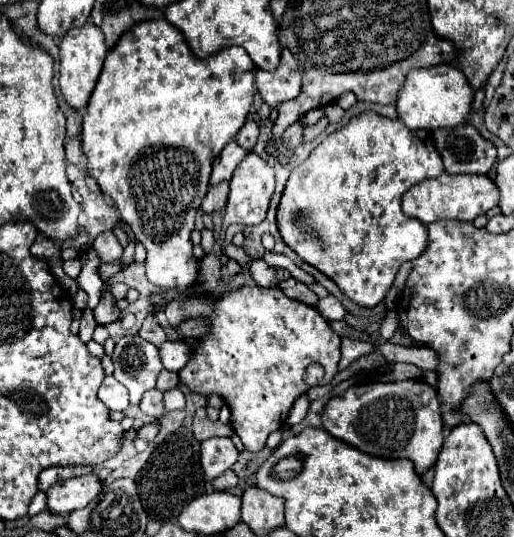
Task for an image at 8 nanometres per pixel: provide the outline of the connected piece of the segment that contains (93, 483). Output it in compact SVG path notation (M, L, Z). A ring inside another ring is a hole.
M92 473L68 481L60 481L46 491L48 495L46 509L54 515L68 517L72 511L84 509L100 491L102 491L102 483Z

